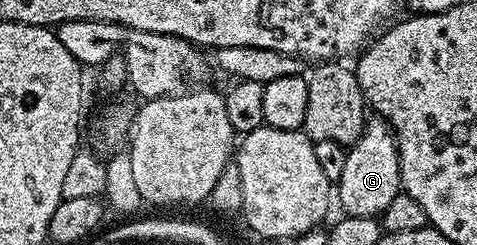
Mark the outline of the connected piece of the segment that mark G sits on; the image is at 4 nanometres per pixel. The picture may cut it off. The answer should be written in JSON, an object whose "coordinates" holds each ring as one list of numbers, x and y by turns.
{"coordinates":[[373,115,365,122,365,133,353,145,348,146,347,163,343,166,343,175,335,183,335,201,345,208,350,217,380,218,387,203,402,192,397,138,389,124]]}

